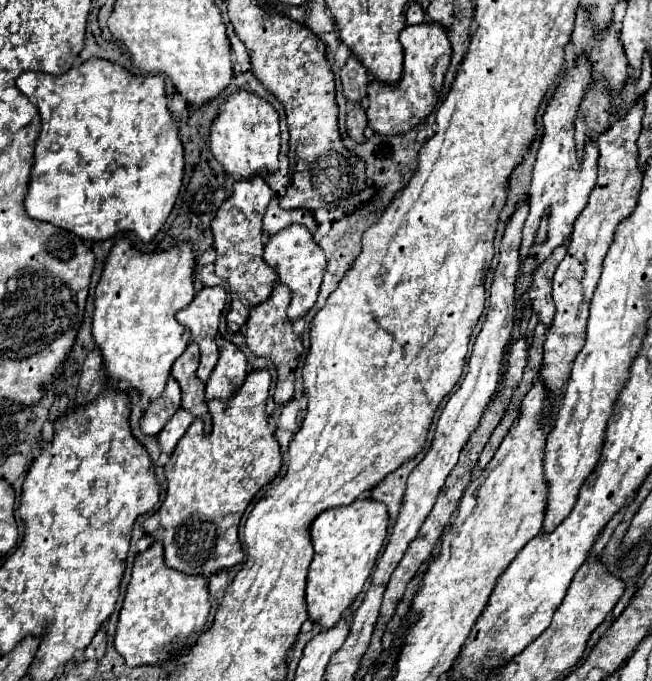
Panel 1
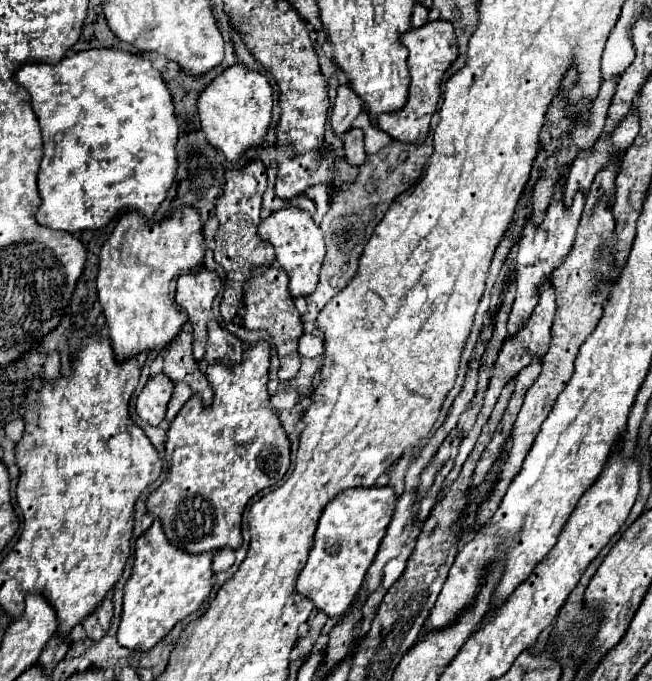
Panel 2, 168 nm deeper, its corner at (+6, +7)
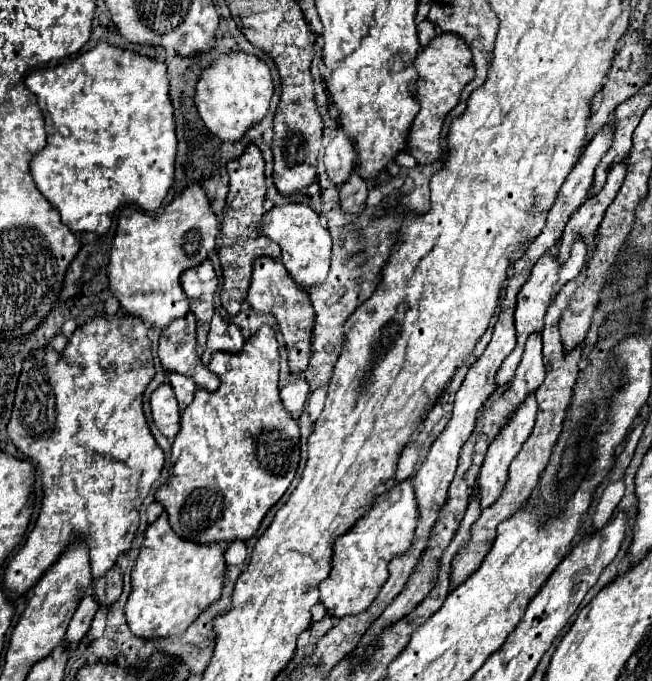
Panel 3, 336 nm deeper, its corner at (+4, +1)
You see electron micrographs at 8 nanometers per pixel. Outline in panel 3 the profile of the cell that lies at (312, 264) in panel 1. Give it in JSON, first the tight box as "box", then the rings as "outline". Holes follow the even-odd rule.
{"box":[262,204,332,286],"outline":[[[284,204],[274,206],[272,210],[264,212],[262,218],[264,234],[278,242],[282,248],[280,260],[292,274],[292,278],[300,286],[312,286],[318,282],[324,282],[330,268],[330,252],[332,252],[332,238],[330,232],[318,222],[318,214],[308,204]]]}

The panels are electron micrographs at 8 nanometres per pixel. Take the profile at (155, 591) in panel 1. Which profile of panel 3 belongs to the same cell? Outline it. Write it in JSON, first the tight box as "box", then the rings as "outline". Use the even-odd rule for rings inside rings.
{"box":[124,512,226,638],"outline":[[[162,512],[144,532],[136,566],[132,568],[132,592],[124,614],[134,636],[138,638],[172,638],[180,636],[210,604],[214,604],[224,586],[226,560],[220,544],[200,546],[188,542],[170,528],[168,514]]]}

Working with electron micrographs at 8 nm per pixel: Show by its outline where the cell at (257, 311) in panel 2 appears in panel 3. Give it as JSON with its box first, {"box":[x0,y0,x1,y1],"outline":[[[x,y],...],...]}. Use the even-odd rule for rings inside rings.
{"box":[246,256,314,372],"outline":[[[260,256],[254,262],[252,284],[250,284],[246,300],[250,302],[252,310],[256,310],[260,314],[276,316],[276,320],[280,324],[280,332],[286,342],[290,370],[304,372],[310,362],[310,354],[312,354],[310,346],[312,346],[312,322],[314,322],[314,310],[312,310],[312,304],[308,298],[308,290],[302,286],[296,286],[296,282],[292,282],[292,276],[288,274],[288,270],[284,270],[284,264],[280,260]]]}

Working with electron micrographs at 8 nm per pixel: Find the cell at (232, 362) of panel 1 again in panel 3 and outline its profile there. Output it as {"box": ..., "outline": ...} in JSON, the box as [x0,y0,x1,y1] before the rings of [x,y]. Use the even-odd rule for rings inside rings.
{"box":[202,312,244,366],"outline":[[[218,312],[214,314],[210,322],[210,332],[208,332],[208,344],[202,354],[204,366],[210,364],[210,356],[214,352],[240,352],[244,346],[244,336],[236,324],[226,322]]]}

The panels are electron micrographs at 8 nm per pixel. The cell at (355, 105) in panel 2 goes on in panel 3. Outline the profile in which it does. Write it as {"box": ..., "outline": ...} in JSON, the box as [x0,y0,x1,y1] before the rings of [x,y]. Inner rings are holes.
{"box":[324,130,356,188],"outline":[[[338,130],[336,138],[328,144],[324,154],[324,166],[326,166],[328,178],[336,188],[340,188],[352,174],[354,158],[356,158],[356,152],[352,148],[352,142],[344,134],[344,130]]]}

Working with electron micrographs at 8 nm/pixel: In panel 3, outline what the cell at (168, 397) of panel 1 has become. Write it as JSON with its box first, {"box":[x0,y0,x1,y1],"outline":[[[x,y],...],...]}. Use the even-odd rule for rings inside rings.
{"box":[150,382,180,438],"outline":[[[168,382],[152,392],[150,406],[152,406],[152,416],[154,416],[158,430],[164,436],[174,438],[180,430],[180,408],[176,402],[174,390]]]}

